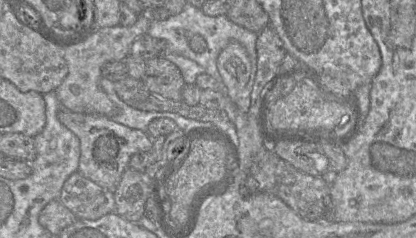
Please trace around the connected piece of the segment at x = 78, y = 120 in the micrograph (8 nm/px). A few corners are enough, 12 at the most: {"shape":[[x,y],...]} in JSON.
{"shape":[[62,106],[80,140],[79,173],[111,192],[153,138]]}

